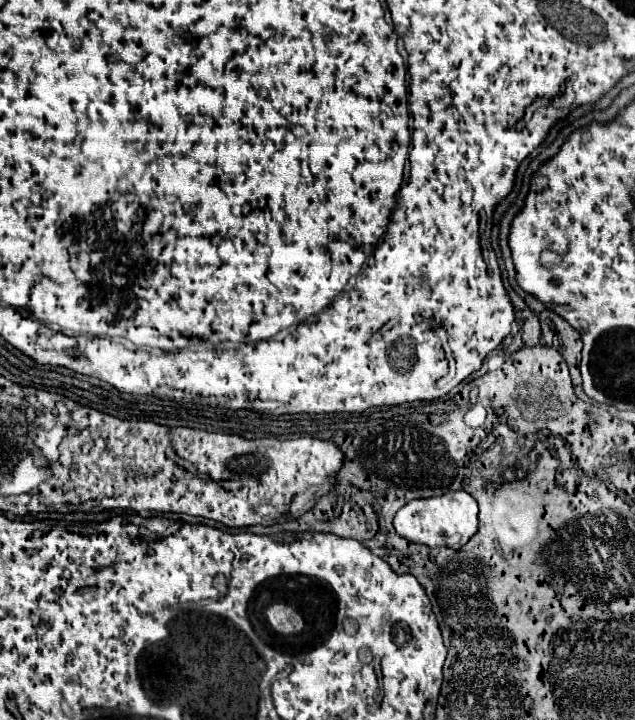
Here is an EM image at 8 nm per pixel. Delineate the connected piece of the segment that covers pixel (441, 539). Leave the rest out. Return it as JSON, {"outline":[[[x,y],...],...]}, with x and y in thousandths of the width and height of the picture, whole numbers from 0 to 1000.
{"outline":[[[720,681],[720,683],[704,683],[698,689],[647,694],[622,714],[619,731],[631,744],[638,744],[654,756],[726,761],[751,739],[751,728],[754,728],[751,711],[754,711],[751,694],[739,683]]]}

